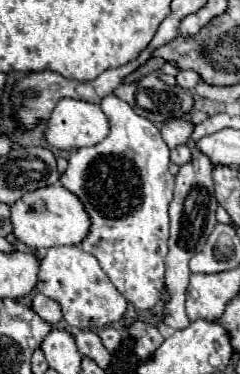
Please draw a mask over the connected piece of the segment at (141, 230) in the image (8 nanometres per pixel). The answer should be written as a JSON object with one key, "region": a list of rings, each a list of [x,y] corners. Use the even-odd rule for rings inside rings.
{"region":[[[107,94],[101,100],[101,110],[111,124],[109,136],[95,146],[73,150],[61,184],[81,200],[91,220],[89,234],[81,242],[81,248],[99,260],[103,272],[129,304],[147,310],[159,302],[159,292],[165,284],[169,240],[167,208],[173,200],[175,182],[167,168],[169,148],[157,126],[137,116],[133,108],[115,94]]]}

